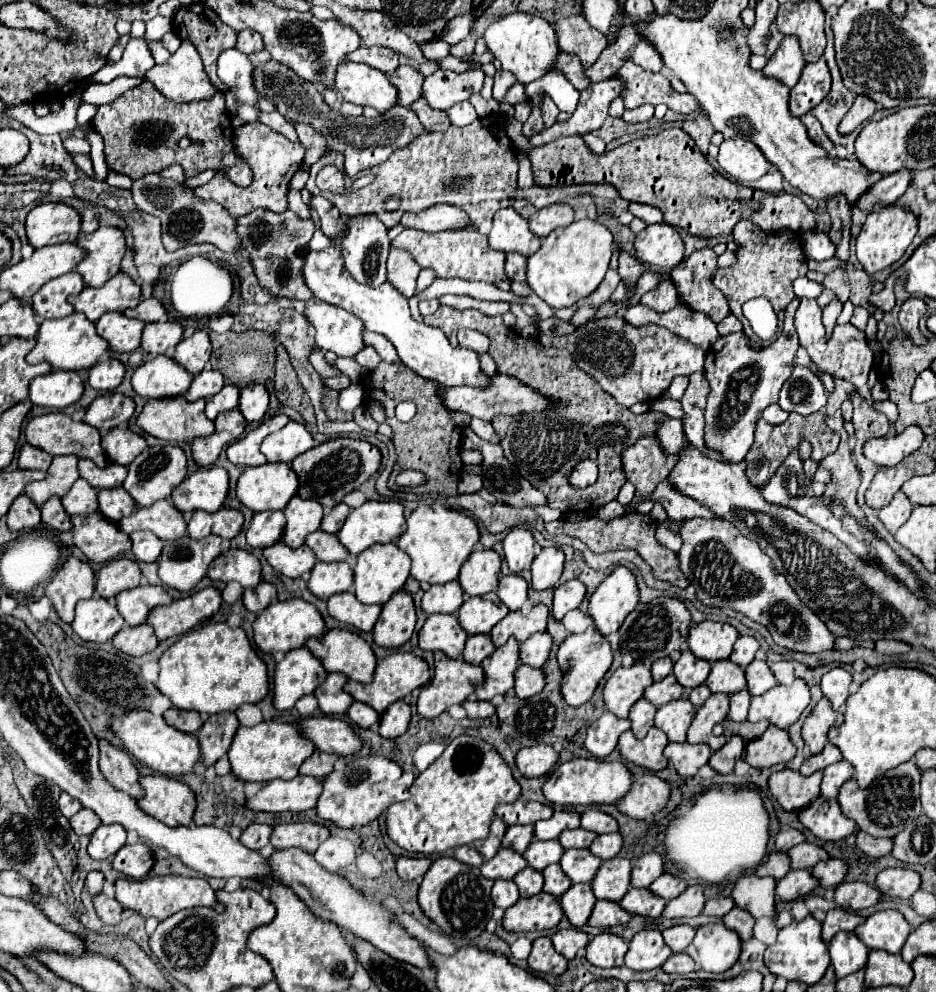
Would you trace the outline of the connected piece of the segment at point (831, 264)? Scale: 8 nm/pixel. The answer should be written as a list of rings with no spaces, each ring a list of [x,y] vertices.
[[[833,257],[832,259],[823,262],[812,261],[810,264],[811,269],[820,271],[823,274],[831,273],[834,269],[840,266],[842,266],[842,268],[845,268],[845,262],[840,261],[836,257]]]

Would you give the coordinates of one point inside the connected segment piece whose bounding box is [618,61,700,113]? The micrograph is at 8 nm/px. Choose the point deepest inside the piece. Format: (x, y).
(642, 86)

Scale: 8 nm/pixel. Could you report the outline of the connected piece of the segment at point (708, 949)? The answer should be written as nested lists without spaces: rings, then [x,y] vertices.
[[[708,923],[696,929],[696,937],[686,953],[696,961],[698,969],[722,973],[736,963],[740,955],[740,937],[736,931],[728,931],[724,923]]]

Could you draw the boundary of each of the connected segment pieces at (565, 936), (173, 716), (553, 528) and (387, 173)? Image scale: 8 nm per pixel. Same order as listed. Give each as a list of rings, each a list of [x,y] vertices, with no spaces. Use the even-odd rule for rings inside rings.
[[[574,927],[558,929],[552,935],[552,943],[554,943],[554,949],[558,953],[562,953],[566,959],[572,959],[578,953],[578,949],[586,947],[588,935],[584,931],[580,931],[580,929],[574,929]]]
[[[176,707],[168,709],[164,713],[164,719],[166,719],[168,725],[172,725],[174,729],[184,731],[184,733],[198,733],[198,729],[204,723],[200,713],[196,713],[196,711],[182,711],[182,709],[176,709]]]
[[[626,513],[622,517],[614,517],[610,521],[598,521],[596,517],[590,517],[590,519],[582,519],[582,521],[552,521],[552,523],[546,523],[546,531],[550,535],[570,535],[570,537],[578,537],[582,539],[594,553],[606,553],[606,551],[614,551],[614,549],[634,549],[642,555],[642,559],[652,567],[654,575],[662,581],[668,581],[680,589],[684,589],[688,585],[684,573],[680,573],[678,569],[678,557],[674,551],[662,547],[658,541],[656,541],[656,521],[650,517],[650,515],[642,515],[642,513]]]
[[[492,113],[488,117],[476,119],[474,123],[466,127],[450,127],[448,131],[442,133],[424,133],[418,139],[412,141],[412,145],[398,149],[396,153],[390,155],[388,161],[372,167],[372,173],[376,175],[374,183],[346,193],[346,195],[332,195],[326,191],[320,191],[316,187],[316,173],[328,165],[328,161],[333,163],[346,176],[344,169],[344,155],[332,151],[328,157],[322,157],[310,167],[310,179],[306,183],[308,191],[312,195],[322,195],[330,203],[334,203],[340,213],[344,215],[360,215],[360,213],[376,213],[382,223],[392,229],[394,225],[400,223],[400,217],[406,211],[420,213],[422,209],[436,205],[436,203],[448,203],[454,205],[470,215],[470,219],[480,225],[484,219],[490,219],[492,213],[500,207],[510,205],[512,191],[516,189],[516,177],[518,177],[518,163],[516,163],[516,151],[512,147],[512,141],[506,135],[506,117],[502,113]],[[496,163],[496,179],[480,179],[480,173],[488,171]],[[446,179],[460,179],[462,185],[456,187],[446,187]],[[464,187],[472,187],[472,197],[440,197],[440,189],[452,195],[460,195]],[[390,197],[400,197],[400,207],[396,211],[388,211],[384,205]]]

